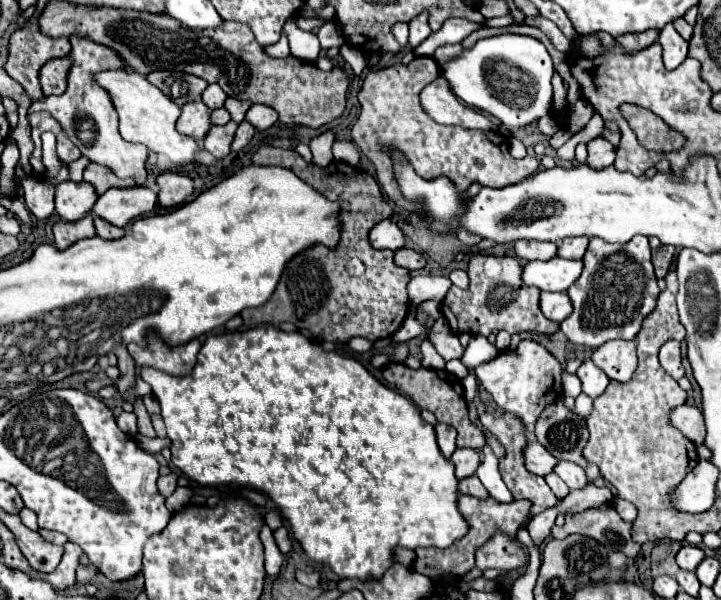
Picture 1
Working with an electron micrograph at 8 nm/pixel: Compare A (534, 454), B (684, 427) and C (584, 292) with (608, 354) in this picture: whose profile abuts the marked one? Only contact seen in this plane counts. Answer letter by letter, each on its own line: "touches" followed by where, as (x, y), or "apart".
A: apart
B: apart
C: touches (610, 340)

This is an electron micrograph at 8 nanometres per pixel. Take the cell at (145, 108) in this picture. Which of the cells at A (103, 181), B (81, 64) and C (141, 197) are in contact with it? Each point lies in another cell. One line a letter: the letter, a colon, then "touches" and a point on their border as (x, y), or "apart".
A: apart
B: touches (114, 106)
C: apart

